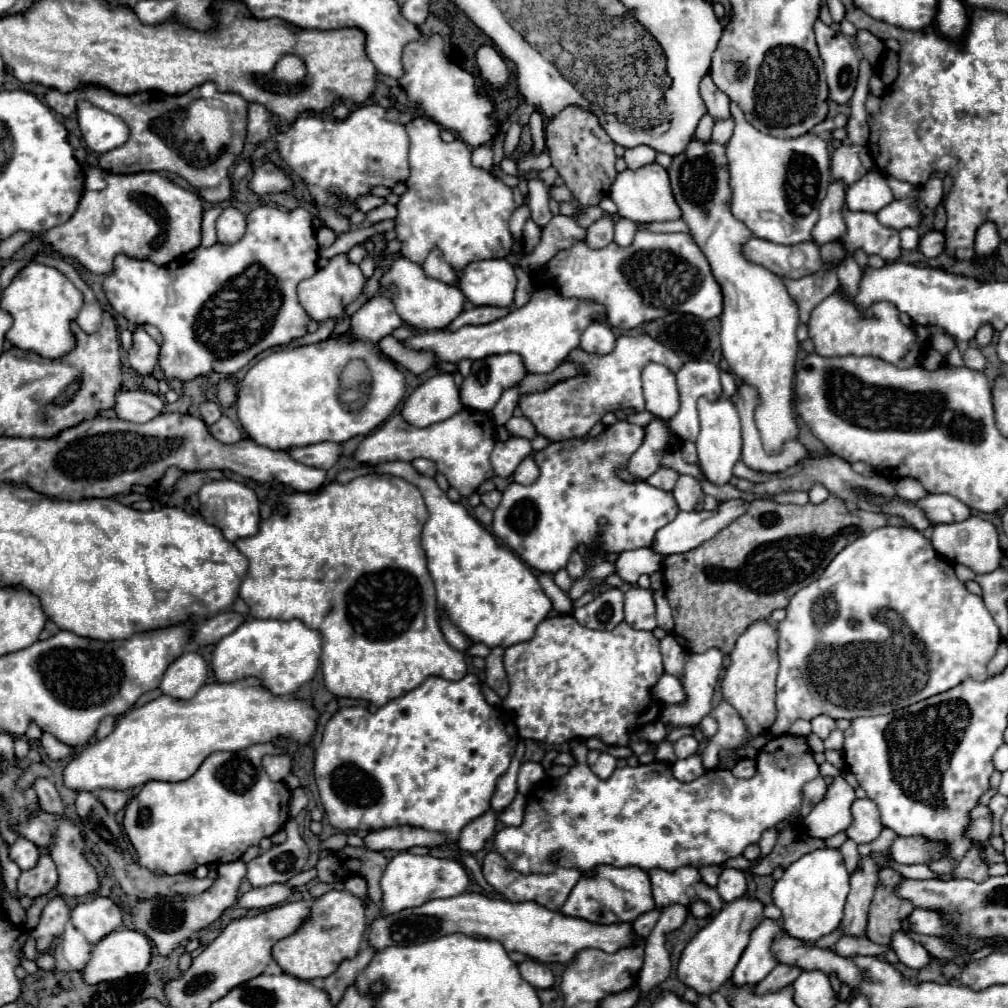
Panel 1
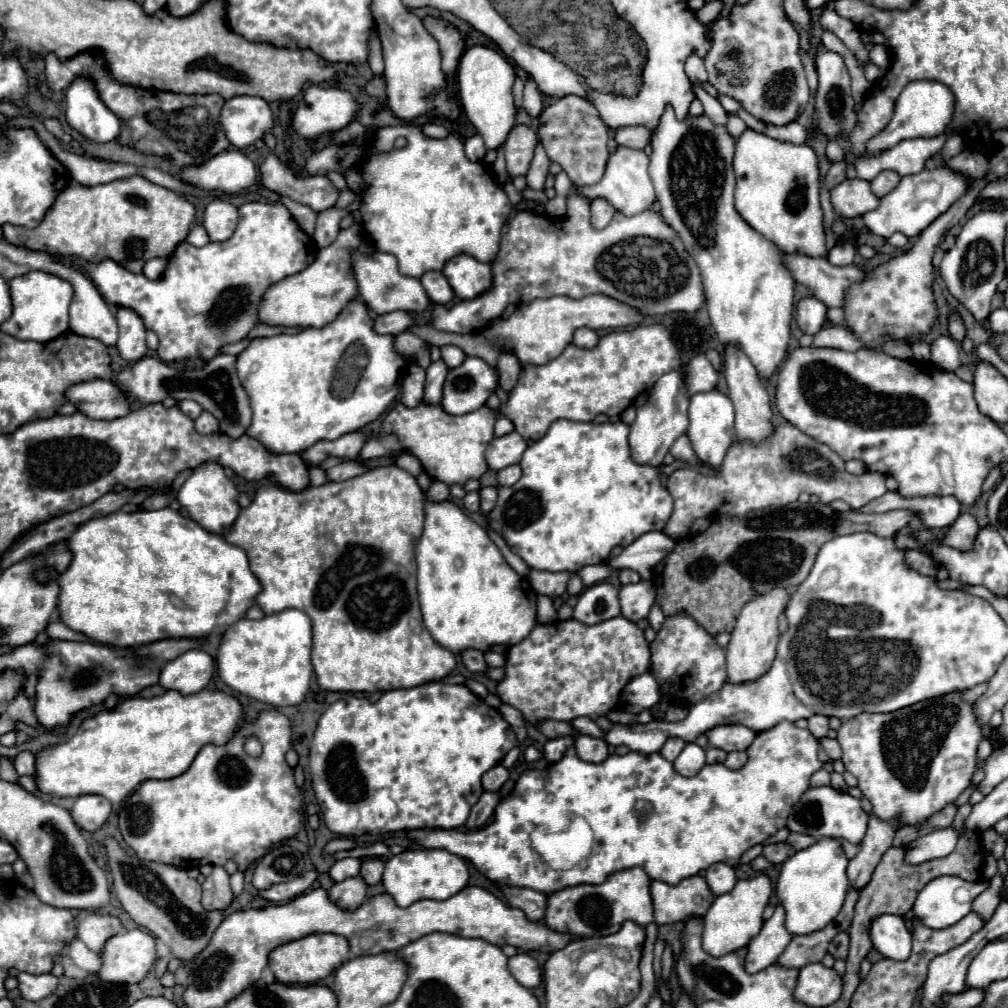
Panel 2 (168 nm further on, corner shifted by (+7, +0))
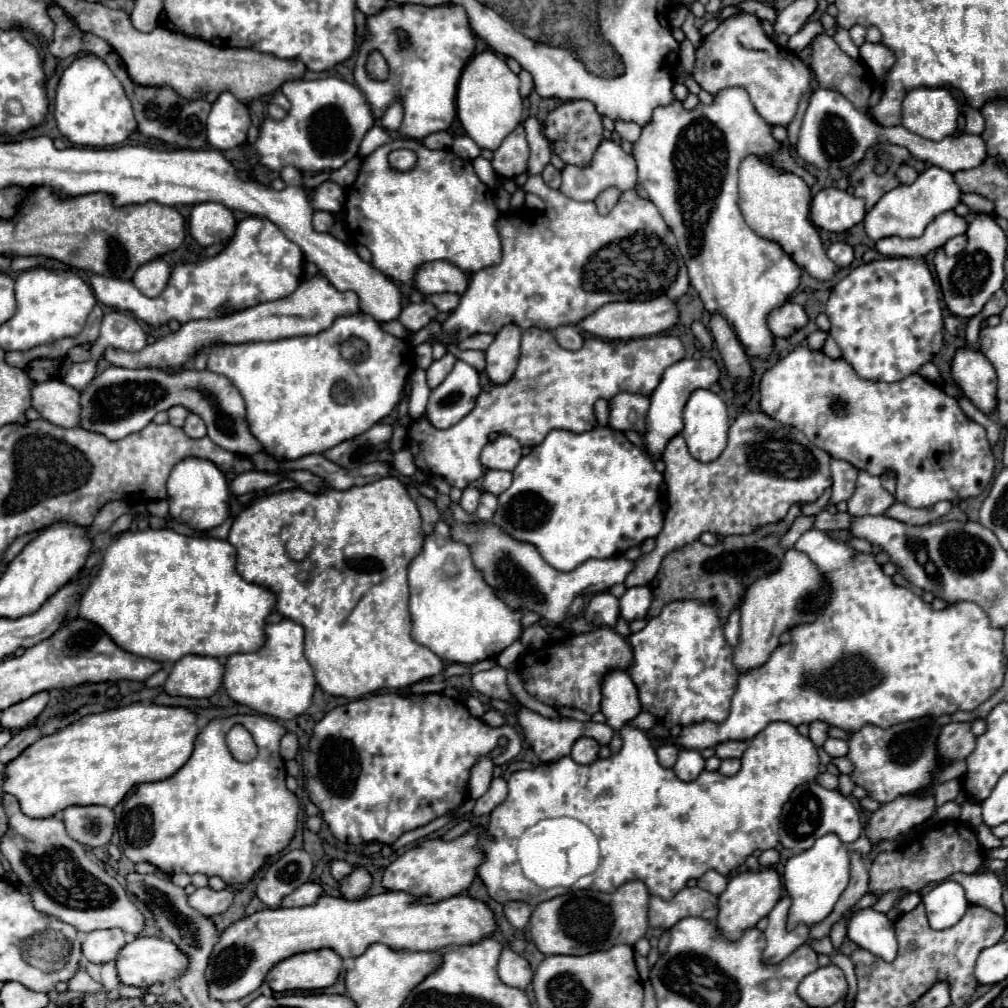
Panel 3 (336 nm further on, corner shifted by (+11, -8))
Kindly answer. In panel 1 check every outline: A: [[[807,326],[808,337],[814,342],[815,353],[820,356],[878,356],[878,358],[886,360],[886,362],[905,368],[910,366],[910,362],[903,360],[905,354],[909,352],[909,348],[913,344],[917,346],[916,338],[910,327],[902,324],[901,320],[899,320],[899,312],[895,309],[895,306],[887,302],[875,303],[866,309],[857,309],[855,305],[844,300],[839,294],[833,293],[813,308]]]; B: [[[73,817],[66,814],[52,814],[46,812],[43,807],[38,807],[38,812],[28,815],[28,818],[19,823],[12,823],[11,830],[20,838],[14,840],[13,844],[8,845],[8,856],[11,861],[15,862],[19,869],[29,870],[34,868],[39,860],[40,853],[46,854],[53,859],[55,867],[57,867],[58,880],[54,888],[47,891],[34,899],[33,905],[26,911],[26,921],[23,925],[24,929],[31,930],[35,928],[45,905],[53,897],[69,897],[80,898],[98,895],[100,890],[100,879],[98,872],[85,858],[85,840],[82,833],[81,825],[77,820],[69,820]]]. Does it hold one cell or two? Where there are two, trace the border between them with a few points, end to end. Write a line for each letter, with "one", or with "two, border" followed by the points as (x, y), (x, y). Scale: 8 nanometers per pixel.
A: one
B: two, border (20, 837), (28, 839), (40, 852)

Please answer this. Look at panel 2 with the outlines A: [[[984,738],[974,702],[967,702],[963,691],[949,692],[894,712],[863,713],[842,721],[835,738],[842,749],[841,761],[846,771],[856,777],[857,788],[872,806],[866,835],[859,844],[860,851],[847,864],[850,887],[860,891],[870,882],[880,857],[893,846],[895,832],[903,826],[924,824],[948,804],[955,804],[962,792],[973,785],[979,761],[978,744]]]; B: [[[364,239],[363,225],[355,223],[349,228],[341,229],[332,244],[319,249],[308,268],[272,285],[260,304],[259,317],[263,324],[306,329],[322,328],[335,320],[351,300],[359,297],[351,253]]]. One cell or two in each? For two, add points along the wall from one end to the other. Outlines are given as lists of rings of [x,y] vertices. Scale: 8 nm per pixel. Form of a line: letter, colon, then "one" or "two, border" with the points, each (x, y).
A: two, border (870, 814), (887, 821), (896, 831)
B: one

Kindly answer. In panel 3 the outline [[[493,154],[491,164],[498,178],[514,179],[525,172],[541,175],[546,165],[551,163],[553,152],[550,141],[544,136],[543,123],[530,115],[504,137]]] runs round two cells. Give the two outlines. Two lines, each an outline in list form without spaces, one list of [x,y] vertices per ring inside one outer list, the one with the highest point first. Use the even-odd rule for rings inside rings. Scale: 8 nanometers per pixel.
[[[534,116],[523,119],[521,126],[526,131],[526,140],[530,147],[528,162],[528,175],[541,175],[547,164],[551,163],[550,141],[546,139],[543,131],[543,123]]]
[[[519,125],[504,137],[504,141],[493,150],[491,164],[498,178],[514,179],[528,171],[530,147],[526,140],[526,131]]]

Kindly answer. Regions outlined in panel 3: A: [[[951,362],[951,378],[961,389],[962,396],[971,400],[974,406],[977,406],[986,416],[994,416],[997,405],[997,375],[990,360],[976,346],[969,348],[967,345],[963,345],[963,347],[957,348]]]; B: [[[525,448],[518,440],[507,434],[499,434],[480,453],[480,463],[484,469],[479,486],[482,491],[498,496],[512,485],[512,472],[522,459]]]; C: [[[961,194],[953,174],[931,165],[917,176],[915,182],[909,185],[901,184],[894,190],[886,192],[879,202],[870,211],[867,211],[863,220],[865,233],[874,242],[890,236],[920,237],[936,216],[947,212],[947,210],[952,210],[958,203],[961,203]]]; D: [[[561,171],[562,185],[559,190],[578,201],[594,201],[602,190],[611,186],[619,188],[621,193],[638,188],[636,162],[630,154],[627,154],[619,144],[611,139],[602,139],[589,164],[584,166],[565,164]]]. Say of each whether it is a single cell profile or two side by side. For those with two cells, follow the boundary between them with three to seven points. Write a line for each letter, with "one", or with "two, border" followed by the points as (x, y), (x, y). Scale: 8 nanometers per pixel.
A: one
B: two, border (484, 470), (491, 468), (511, 472)
C: one
D: one

